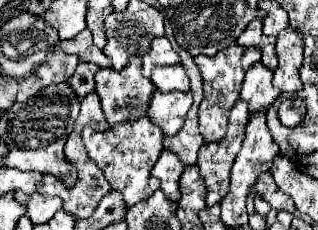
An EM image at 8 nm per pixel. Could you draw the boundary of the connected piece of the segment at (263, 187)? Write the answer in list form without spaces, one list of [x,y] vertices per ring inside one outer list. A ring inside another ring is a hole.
[[[267,172],[267,174],[263,174],[261,176],[261,180],[255,184],[257,188],[255,188],[255,192],[259,192],[261,194],[261,198],[265,198],[271,206],[273,206],[273,192],[275,190],[279,190],[279,188],[275,188],[275,182],[273,182],[273,176]]]

